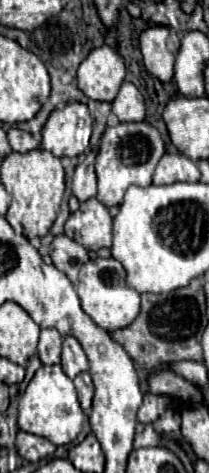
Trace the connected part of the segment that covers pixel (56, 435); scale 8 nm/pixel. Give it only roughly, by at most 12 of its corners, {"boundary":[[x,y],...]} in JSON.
{"boundary":[[60,364],[40,366],[18,404],[20,430],[72,442],[86,416]]}

